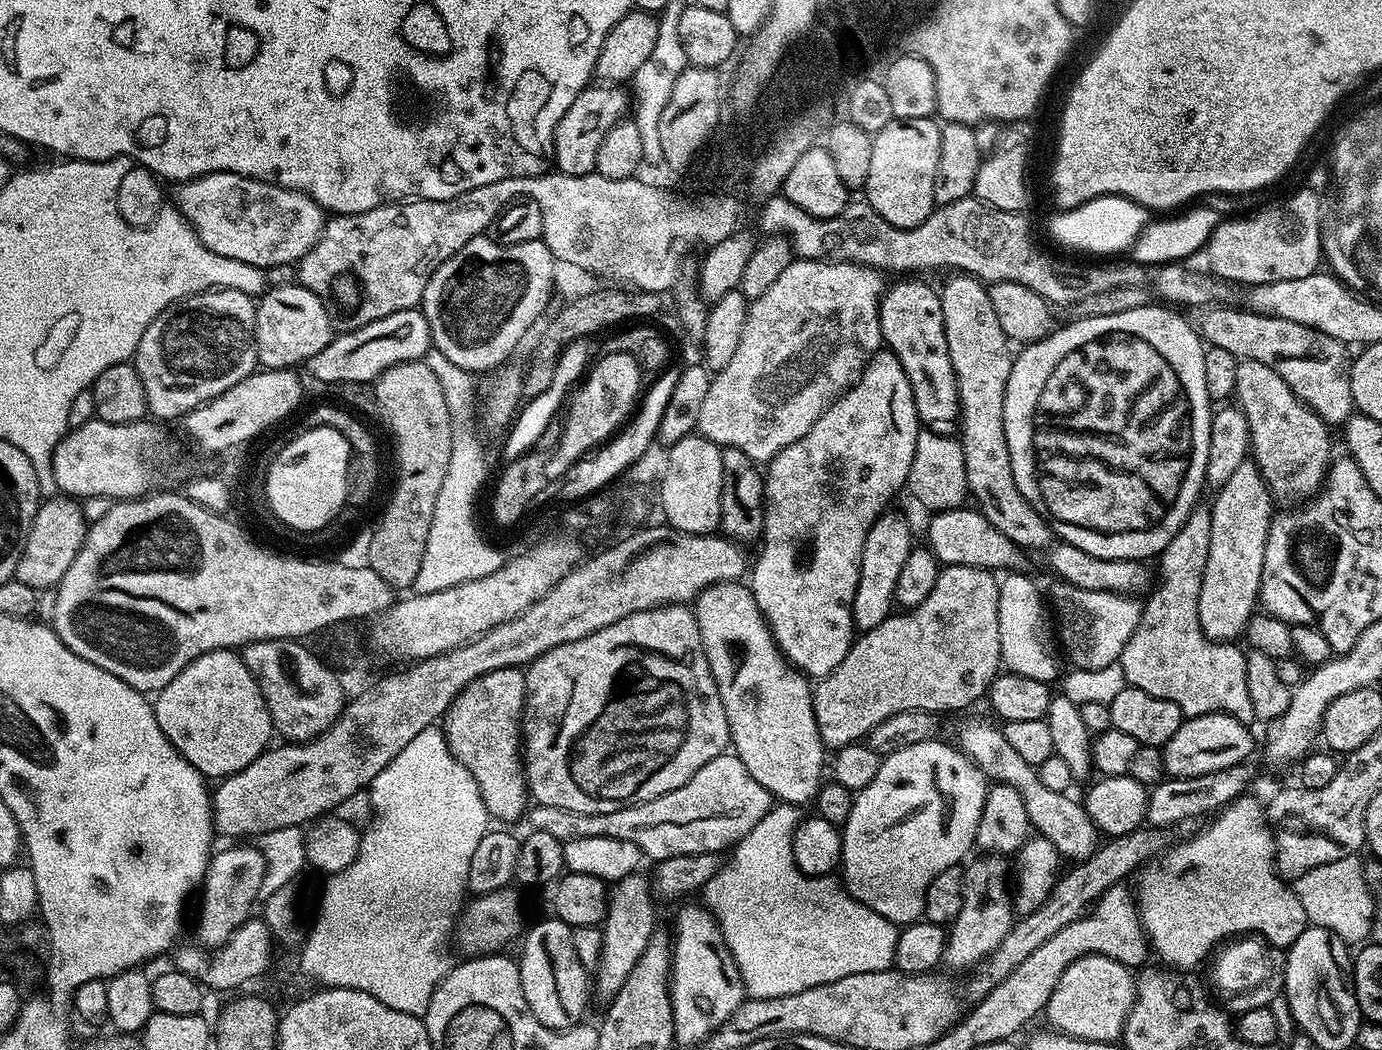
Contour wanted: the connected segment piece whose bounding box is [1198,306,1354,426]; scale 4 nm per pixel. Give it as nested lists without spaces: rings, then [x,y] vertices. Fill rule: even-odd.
[[[1208,306],[1203,309],[1198,323],[1198,331],[1211,347],[1230,350],[1237,360],[1257,360],[1274,370],[1282,382],[1290,388],[1292,393],[1304,403],[1311,412],[1318,414],[1318,418],[1329,426],[1343,425],[1348,417],[1353,415],[1352,391],[1350,390],[1350,356],[1347,356],[1345,345],[1339,344],[1334,338],[1322,334],[1308,326],[1290,322],[1286,318],[1277,316],[1263,316],[1260,312],[1243,310],[1238,312],[1234,308],[1214,308]]]

